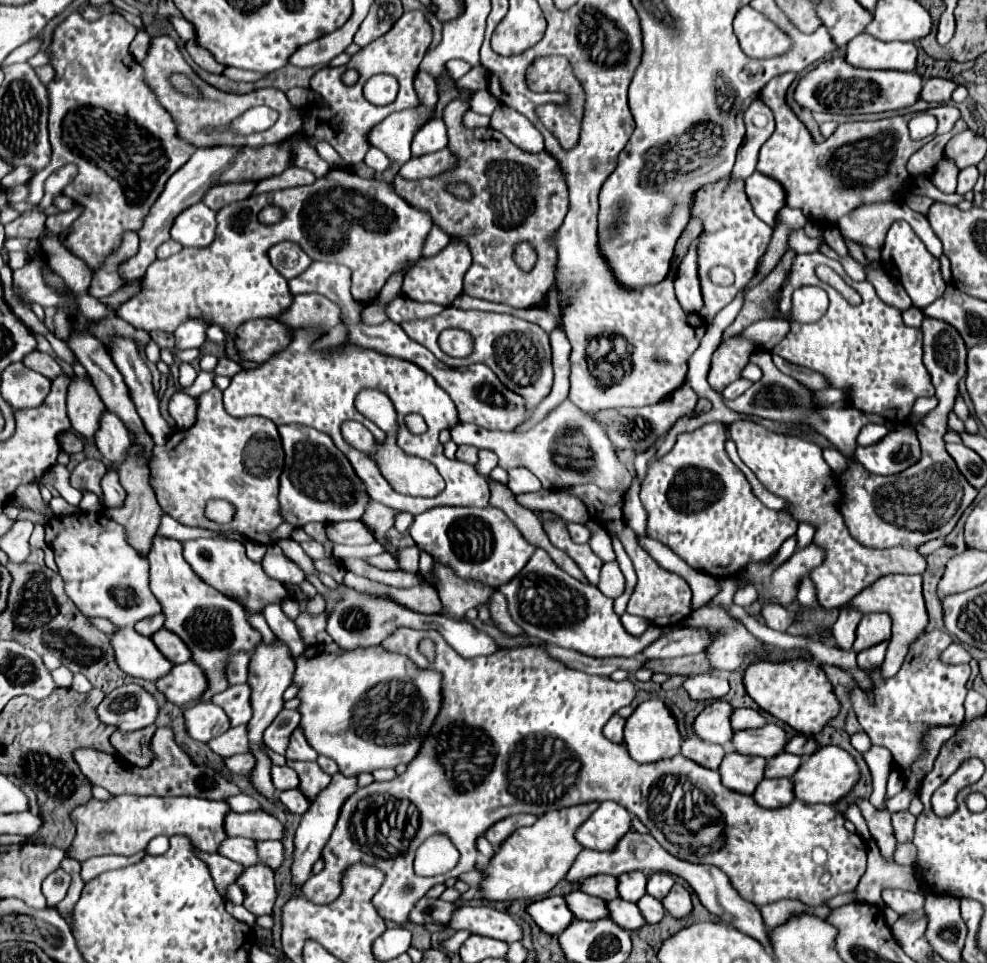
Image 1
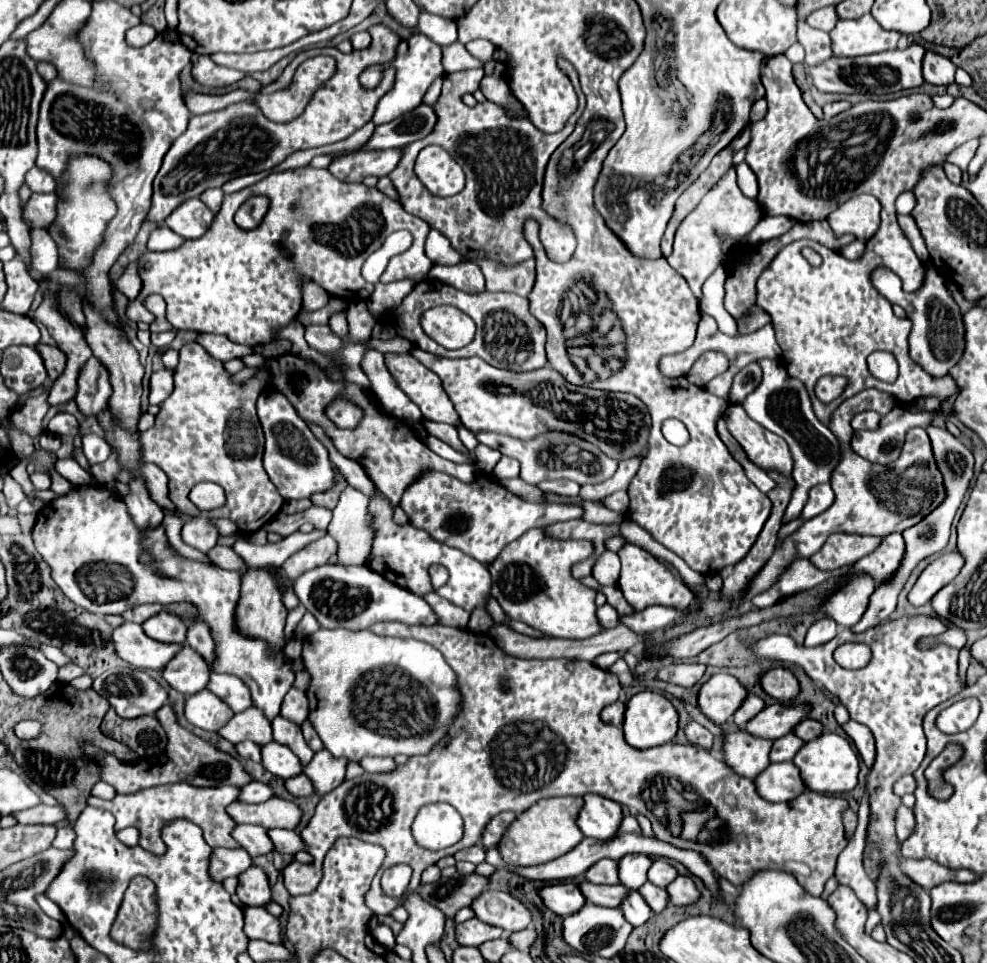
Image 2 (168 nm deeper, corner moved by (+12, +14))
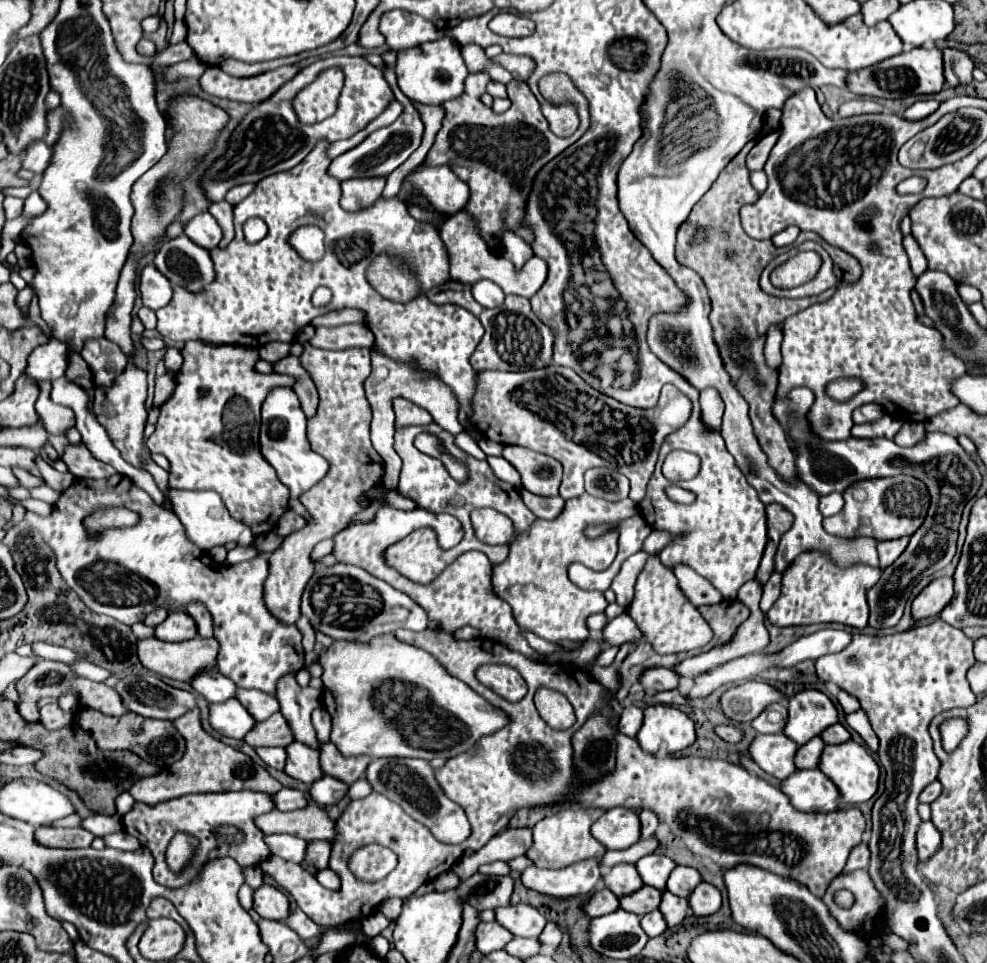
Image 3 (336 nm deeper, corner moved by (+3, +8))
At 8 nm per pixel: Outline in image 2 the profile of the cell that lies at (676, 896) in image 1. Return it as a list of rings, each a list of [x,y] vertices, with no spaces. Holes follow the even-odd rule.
[[[681,875],[677,877],[677,881],[667,885],[667,893],[673,905],[689,905],[699,899],[699,891],[695,883],[689,877],[681,877]]]

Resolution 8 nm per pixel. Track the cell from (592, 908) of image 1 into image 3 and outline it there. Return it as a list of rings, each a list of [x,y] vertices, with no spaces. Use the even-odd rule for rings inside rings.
[[[644,885],[640,891],[636,891],[632,895],[626,895],[626,897],[620,897],[620,909],[626,909],[626,911],[642,917],[650,911],[656,911],[658,905],[660,905],[660,899],[662,899],[660,889]]]

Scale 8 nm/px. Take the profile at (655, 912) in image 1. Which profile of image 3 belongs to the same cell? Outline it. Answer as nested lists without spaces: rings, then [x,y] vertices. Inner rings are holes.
[[[664,891],[660,911],[662,911],[662,915],[664,915],[668,927],[676,927],[676,925],[680,925],[680,923],[686,919],[688,909],[690,909],[688,899],[682,899],[682,897],[672,895],[670,891]]]

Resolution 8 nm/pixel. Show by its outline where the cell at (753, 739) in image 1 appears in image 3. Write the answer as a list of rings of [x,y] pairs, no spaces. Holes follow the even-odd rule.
[[[800,691],[790,697],[784,735],[804,745],[834,723],[838,723],[838,711],[822,691]]]

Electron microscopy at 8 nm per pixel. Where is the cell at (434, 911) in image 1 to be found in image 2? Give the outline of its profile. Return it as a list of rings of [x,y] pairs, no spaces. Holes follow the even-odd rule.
[[[455,873],[449,879],[441,879],[437,883],[421,885],[419,895],[423,901],[431,903],[433,907],[441,909],[445,917],[455,917],[455,913],[473,901],[473,897],[481,895],[485,891],[487,877],[481,875],[459,875]]]

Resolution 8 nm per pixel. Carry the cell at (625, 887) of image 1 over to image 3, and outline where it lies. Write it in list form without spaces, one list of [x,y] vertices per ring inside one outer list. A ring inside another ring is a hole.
[[[650,853],[636,863],[636,869],[638,869],[644,885],[658,887],[658,889],[666,887],[666,881],[668,881],[670,873],[674,871],[674,867],[676,867],[676,863],[670,857],[658,855],[658,853]]]

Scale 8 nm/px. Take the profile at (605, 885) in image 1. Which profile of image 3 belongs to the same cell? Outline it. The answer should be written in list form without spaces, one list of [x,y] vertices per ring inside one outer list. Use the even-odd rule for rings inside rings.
[[[620,863],[620,865],[612,867],[602,877],[602,883],[604,883],[604,887],[608,887],[618,897],[630,895],[630,893],[638,891],[644,885],[634,863]]]

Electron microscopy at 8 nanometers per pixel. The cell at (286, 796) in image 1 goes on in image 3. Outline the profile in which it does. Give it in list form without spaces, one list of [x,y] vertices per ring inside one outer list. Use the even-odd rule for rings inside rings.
[[[326,775],[324,779],[318,779],[318,781],[310,787],[310,797],[312,797],[316,803],[322,803],[322,805],[338,803],[340,799],[346,797],[348,789],[350,789],[350,785],[346,785],[344,781]]]

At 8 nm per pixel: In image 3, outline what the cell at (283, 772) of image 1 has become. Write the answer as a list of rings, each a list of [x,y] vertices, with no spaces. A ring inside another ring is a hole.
[[[290,743],[290,747],[286,747],[288,753],[288,761],[286,761],[286,773],[302,783],[312,785],[314,781],[322,779],[324,773],[320,769],[320,751],[316,751],[314,747],[308,747],[304,743]]]

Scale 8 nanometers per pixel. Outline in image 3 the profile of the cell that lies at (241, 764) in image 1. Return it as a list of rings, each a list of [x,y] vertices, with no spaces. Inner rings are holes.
[[[260,747],[260,749],[256,749],[256,753],[260,755],[260,759],[266,765],[270,765],[278,771],[282,771],[286,765],[286,751],[282,747]]]

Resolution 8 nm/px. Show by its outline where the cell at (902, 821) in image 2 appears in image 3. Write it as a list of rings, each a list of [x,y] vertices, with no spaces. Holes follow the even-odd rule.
[[[932,821],[922,823],[922,827],[918,829],[918,835],[916,835],[916,847],[918,847],[920,861],[928,861],[934,855],[934,851],[940,849],[940,843],[942,843],[942,837],[940,837],[938,829],[934,827],[934,823]]]

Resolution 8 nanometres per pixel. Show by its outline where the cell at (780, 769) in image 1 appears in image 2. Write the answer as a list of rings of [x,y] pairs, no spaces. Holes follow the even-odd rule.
[[[793,733],[773,741],[771,753],[769,753],[769,761],[771,763],[781,763],[781,761],[791,761],[795,757],[795,753],[801,749],[803,741],[799,737],[795,737]]]

